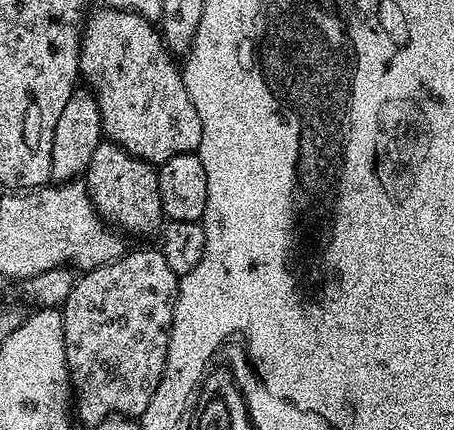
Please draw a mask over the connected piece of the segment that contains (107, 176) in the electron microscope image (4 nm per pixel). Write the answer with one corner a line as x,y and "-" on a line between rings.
103,142
95,146
95,154
91,154
91,162
85,171
83,183
101,219
114,229
122,233
130,232
133,236
149,236
162,227
163,213
157,168
145,160
135,158
119,145

